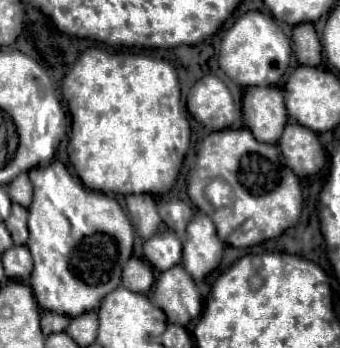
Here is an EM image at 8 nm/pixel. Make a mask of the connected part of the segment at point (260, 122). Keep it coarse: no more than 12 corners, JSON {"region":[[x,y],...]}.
{"region":[[251,86],[243,120],[259,142],[277,144],[287,124],[283,92]]}

